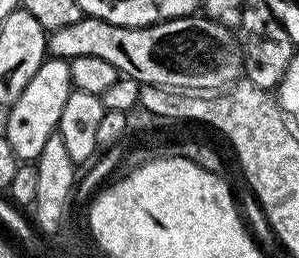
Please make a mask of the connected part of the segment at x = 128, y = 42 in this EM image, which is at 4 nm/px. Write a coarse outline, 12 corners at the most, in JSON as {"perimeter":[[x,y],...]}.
{"perimeter":[[208,16],[52,31],[54,58],[99,56],[142,86],[221,92],[237,39]]}

